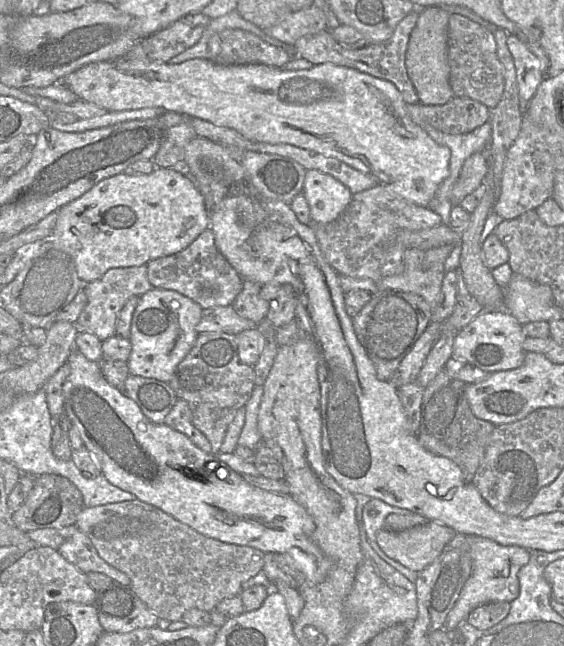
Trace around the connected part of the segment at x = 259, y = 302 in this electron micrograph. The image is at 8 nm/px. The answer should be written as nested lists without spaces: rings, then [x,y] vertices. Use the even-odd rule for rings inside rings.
[[[244,281],[242,291],[232,304],[236,313],[256,325],[265,320],[269,311],[269,303],[260,297],[262,285]]]

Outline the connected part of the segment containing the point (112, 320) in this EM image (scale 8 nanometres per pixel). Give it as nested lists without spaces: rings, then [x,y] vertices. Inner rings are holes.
[[[147,266],[113,268],[100,279],[84,284],[87,304],[75,323],[78,331],[86,331],[104,341],[116,334],[116,321],[127,301],[134,296],[141,297],[154,287],[148,279]]]

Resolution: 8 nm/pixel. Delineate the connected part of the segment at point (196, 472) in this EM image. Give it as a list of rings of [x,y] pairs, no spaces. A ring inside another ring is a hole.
[[[74,349],[68,358],[70,374],[63,384],[64,413],[83,440],[84,447],[98,463],[101,474],[114,486],[133,494],[188,525],[198,533],[221,542],[250,546],[266,553],[286,553],[307,584],[322,583],[333,568],[332,560],[312,540],[315,523],[306,509],[293,497],[276,494],[247,483],[241,474],[217,460],[215,454],[198,448],[183,433],[166,424],[155,424],[141,411],[135,401],[124,396],[107,382],[101,363],[87,359]]]

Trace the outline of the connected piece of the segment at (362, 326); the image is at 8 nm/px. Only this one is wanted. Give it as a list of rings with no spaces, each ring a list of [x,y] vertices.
[[[387,289],[372,294],[371,300],[352,318],[356,336],[373,362],[379,380],[391,379],[402,359],[431,322],[432,310],[417,294]]]

